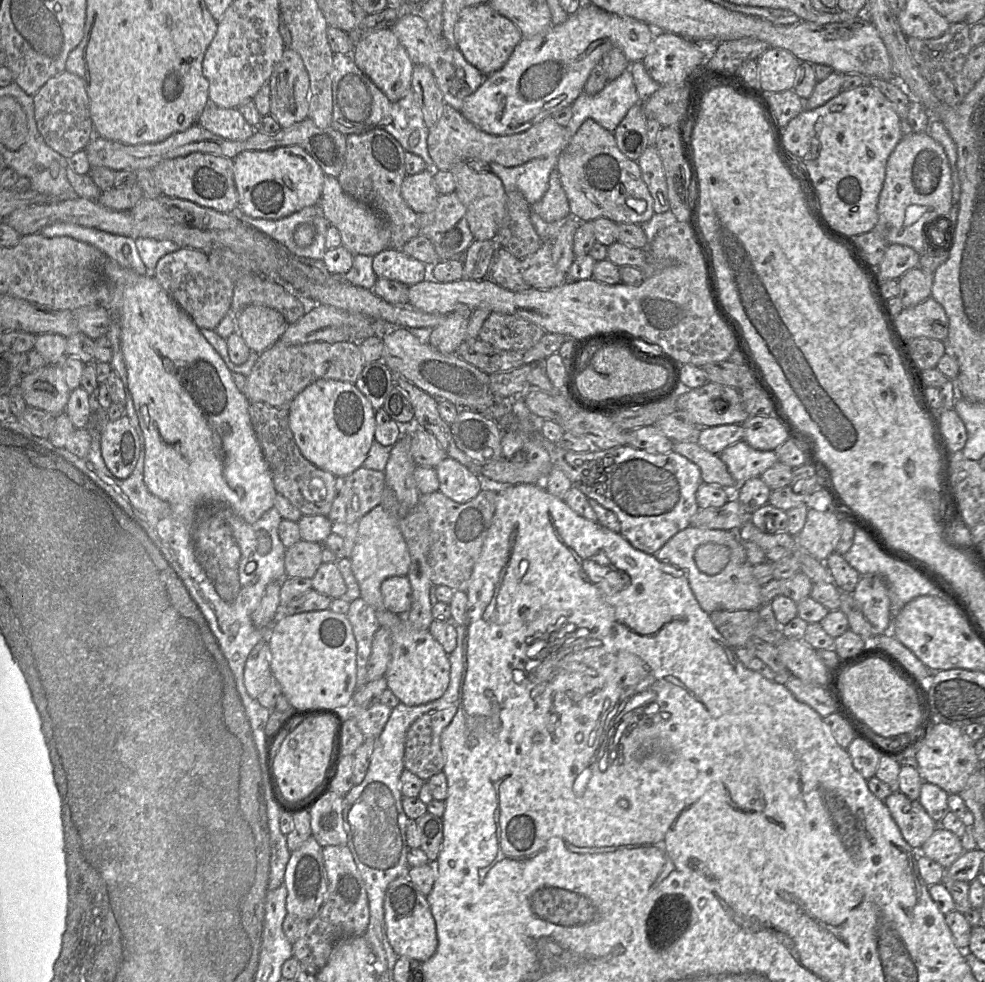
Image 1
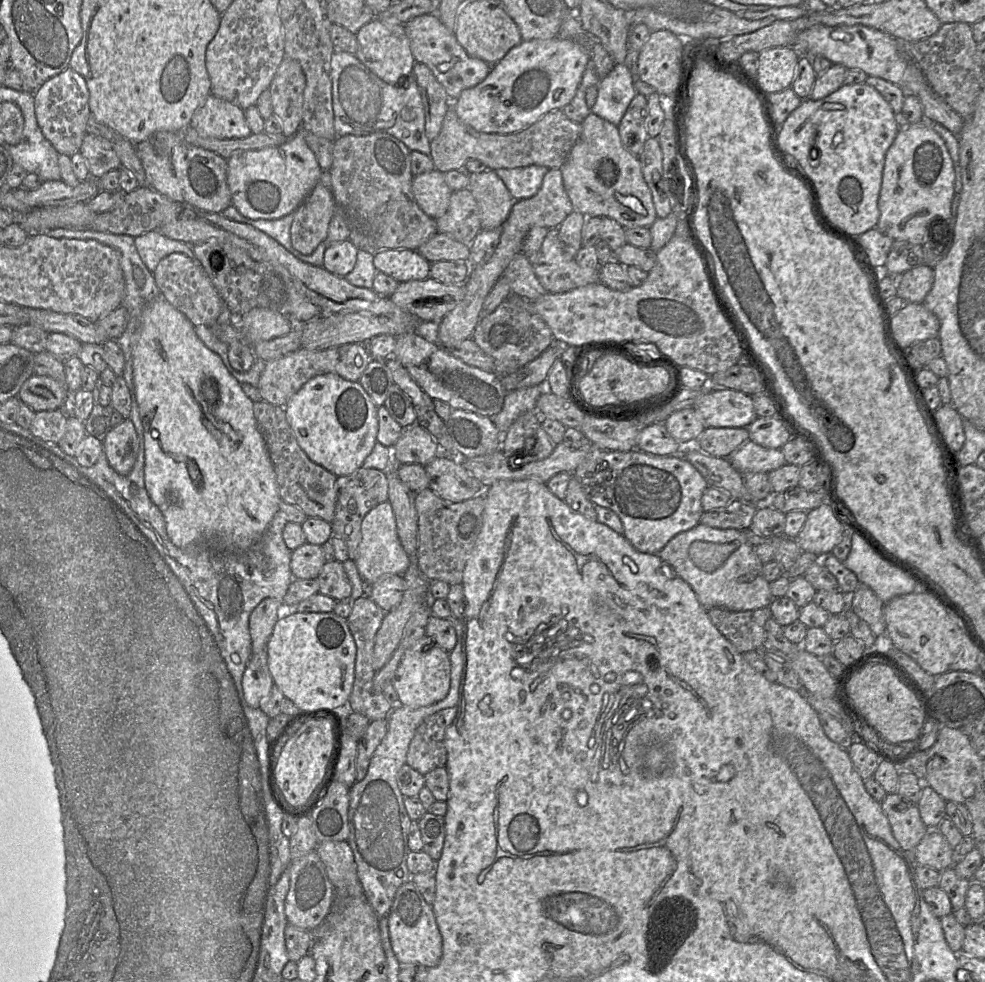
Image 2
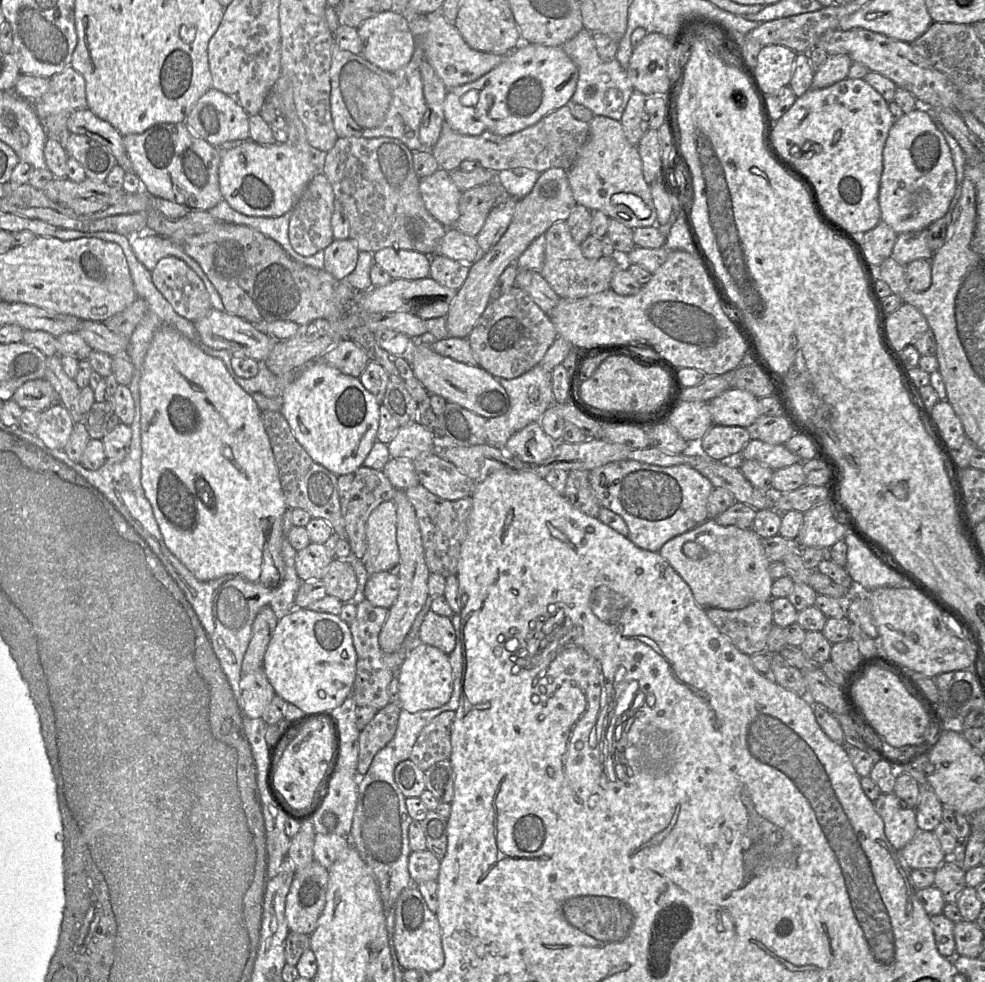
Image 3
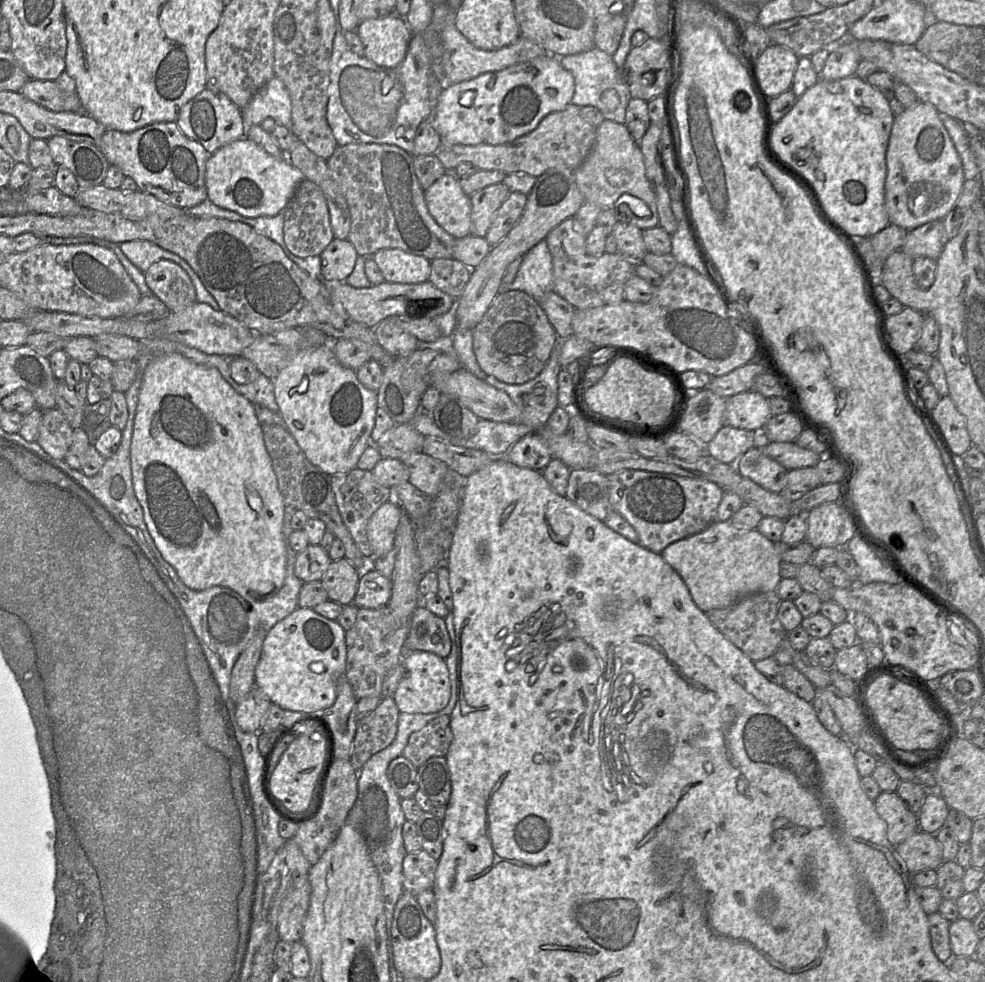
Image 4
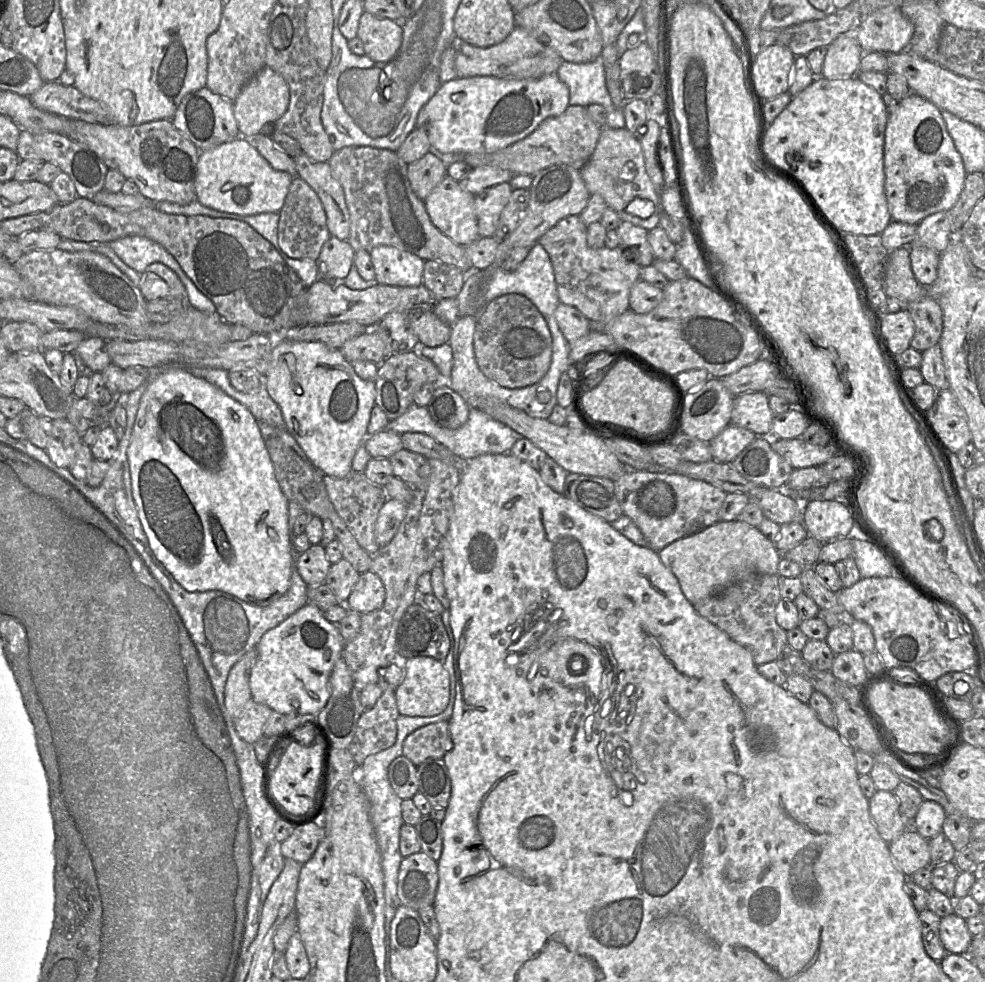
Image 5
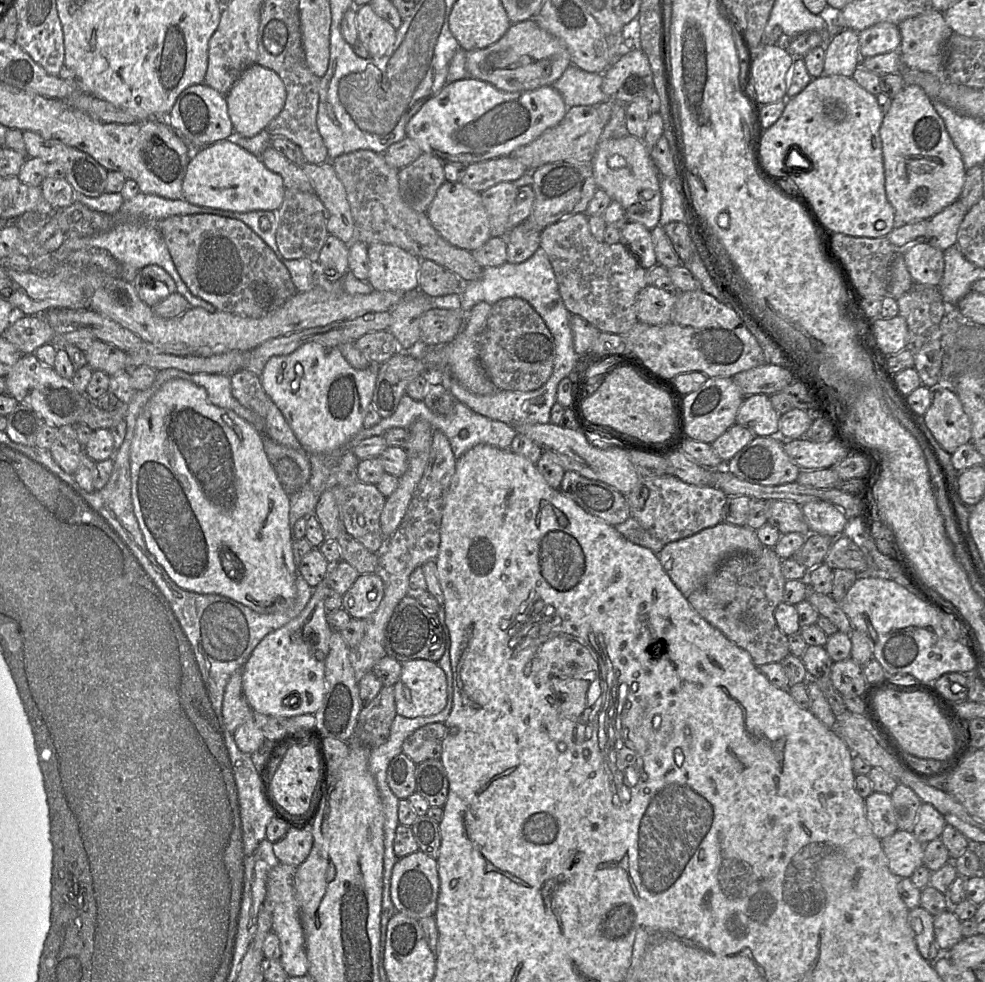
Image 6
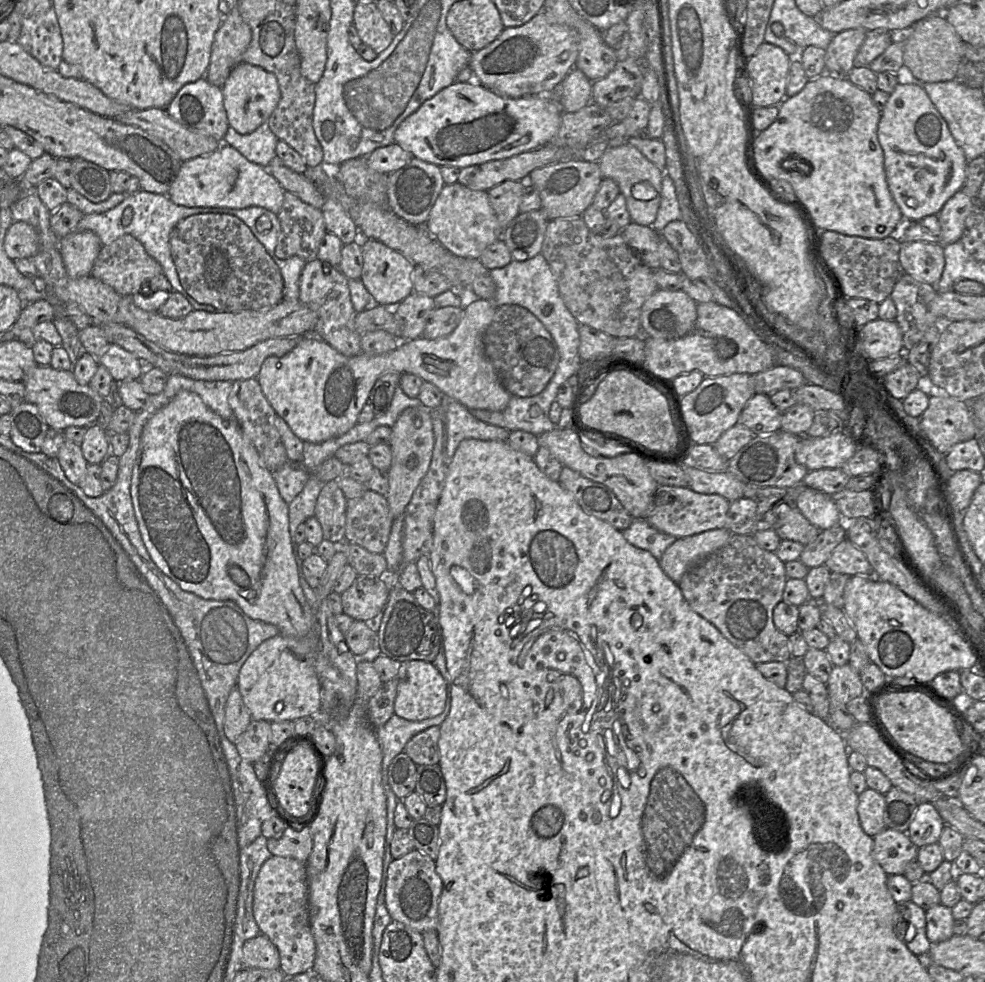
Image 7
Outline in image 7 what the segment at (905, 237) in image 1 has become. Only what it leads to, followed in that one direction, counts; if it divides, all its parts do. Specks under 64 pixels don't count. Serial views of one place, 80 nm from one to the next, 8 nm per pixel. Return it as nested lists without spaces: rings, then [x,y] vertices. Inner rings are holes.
[[[896,85],[880,113],[877,138],[883,151],[888,189],[904,220],[916,222],[937,215],[945,202],[963,187],[967,166],[964,153],[918,85]]]

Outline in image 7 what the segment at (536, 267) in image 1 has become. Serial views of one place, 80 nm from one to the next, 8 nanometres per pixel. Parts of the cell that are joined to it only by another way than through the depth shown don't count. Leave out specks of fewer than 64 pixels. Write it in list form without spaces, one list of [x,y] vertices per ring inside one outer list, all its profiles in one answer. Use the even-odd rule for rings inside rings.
[[[582,217],[554,219],[548,223],[541,253],[548,262],[550,269],[556,279],[562,300],[579,324],[590,326],[596,330],[609,334],[612,337],[634,337],[641,334],[642,305],[648,297],[658,290],[658,286],[654,278],[654,271],[644,265],[642,261],[635,255],[635,253],[624,240],[621,232],[611,238],[603,238],[600,234],[591,232],[583,221]]]

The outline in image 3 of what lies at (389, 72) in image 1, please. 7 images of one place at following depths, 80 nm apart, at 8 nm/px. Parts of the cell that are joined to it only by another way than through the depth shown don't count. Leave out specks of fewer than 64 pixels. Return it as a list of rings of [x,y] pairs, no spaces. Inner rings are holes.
[[[395,9],[381,11],[366,19],[359,27],[358,34],[362,42],[362,54],[368,61],[385,71],[395,71],[405,66],[416,50],[416,39],[413,36],[407,16]]]

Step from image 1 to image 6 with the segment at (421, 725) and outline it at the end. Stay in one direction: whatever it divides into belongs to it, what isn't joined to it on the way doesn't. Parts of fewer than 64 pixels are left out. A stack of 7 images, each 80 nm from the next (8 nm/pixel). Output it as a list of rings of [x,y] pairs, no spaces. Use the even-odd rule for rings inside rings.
[[[444,723],[425,725],[405,739],[402,751],[415,764],[429,759],[440,759],[445,735]]]

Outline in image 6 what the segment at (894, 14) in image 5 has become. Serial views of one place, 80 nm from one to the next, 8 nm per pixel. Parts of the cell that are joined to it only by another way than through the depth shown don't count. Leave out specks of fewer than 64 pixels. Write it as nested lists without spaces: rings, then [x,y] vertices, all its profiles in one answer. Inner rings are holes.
[[[881,22],[859,32],[859,54],[862,59],[898,51],[901,34],[898,25]]]

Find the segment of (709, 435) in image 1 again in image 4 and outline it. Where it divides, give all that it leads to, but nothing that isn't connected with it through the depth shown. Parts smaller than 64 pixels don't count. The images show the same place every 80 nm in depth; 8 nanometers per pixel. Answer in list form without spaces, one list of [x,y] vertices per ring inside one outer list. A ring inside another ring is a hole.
[[[724,425],[706,444],[706,453],[723,463],[732,463],[753,446],[754,431]]]

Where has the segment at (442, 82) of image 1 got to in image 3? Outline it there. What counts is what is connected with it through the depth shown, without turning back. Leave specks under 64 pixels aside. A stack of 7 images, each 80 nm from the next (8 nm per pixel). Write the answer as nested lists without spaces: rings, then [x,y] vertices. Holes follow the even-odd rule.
[[[440,11],[428,14],[427,17],[428,29],[421,38],[418,49],[421,49],[423,59],[426,59],[433,67],[447,89],[476,81],[506,58],[507,55],[492,54],[471,48],[456,26],[447,21]]]

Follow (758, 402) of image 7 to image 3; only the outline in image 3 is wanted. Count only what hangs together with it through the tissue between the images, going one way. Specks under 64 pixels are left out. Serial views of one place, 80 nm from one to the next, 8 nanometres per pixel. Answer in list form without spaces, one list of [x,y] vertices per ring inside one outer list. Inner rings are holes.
[[[739,388],[726,390],[708,404],[715,425],[750,427],[761,416],[758,398]]]

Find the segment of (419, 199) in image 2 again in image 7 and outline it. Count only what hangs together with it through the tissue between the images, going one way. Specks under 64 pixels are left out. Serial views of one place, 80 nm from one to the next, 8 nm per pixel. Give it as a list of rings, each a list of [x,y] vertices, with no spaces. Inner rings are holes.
[[[458,182],[444,185],[426,221],[426,229],[453,255],[473,259],[479,259],[483,251],[496,240],[500,239],[503,233],[489,202],[487,191],[471,190]]]

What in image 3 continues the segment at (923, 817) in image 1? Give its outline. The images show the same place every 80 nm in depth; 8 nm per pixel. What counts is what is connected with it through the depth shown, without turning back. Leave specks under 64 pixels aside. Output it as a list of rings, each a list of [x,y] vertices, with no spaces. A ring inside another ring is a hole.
[[[881,793],[874,808],[884,822],[884,832],[891,845],[900,851],[918,832],[916,811],[894,793]]]

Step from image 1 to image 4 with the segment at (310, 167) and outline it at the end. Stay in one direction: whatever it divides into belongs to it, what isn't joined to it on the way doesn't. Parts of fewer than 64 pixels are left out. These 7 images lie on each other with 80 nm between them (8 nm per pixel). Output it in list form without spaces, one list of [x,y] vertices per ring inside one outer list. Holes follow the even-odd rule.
[[[274,76],[251,98],[247,106],[242,109],[244,126],[249,128],[253,125],[260,125],[268,117],[273,118],[277,124],[290,128],[292,117],[292,102],[289,91],[284,82]],[[247,136],[210,154],[206,163],[207,199],[216,206],[249,218],[283,212],[303,179],[302,172],[288,159],[270,155]]]

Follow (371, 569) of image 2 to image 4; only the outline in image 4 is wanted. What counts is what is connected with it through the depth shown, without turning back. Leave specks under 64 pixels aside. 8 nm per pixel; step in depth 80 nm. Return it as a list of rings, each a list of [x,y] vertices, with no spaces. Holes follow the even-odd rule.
[[[388,501],[372,515],[367,526],[367,537],[373,558],[381,557],[394,548],[396,530],[403,513],[396,501]]]

